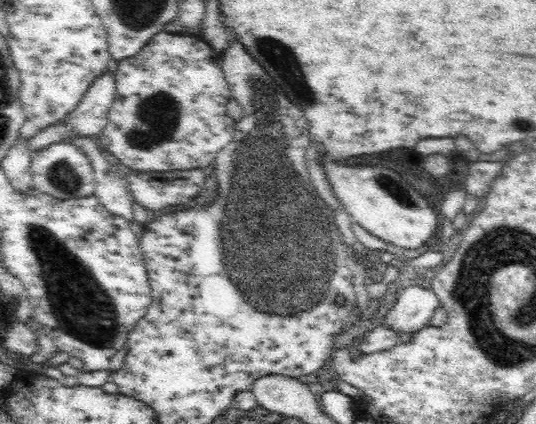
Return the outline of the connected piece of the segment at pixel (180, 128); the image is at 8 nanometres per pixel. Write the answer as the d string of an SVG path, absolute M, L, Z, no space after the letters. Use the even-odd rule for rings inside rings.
M160 32L157 33L143 47L142 52L133 55L133 57L125 57L121 61L114 61L113 64L119 64L117 73L114 73L115 85L117 85L117 93L115 99L108 112L108 123L104 126L103 133L99 133L98 143L105 145L113 155L115 160L123 163L127 167L136 171L171 171L171 169L208 169L215 159L215 153L219 153L219 149L223 149L223 145L231 141L231 137L235 135L235 121L229 117L227 113L227 104L231 99L231 90L227 88L227 80L224 71L219 67L221 55L216 53L211 45L200 36L189 34L172 34Z

